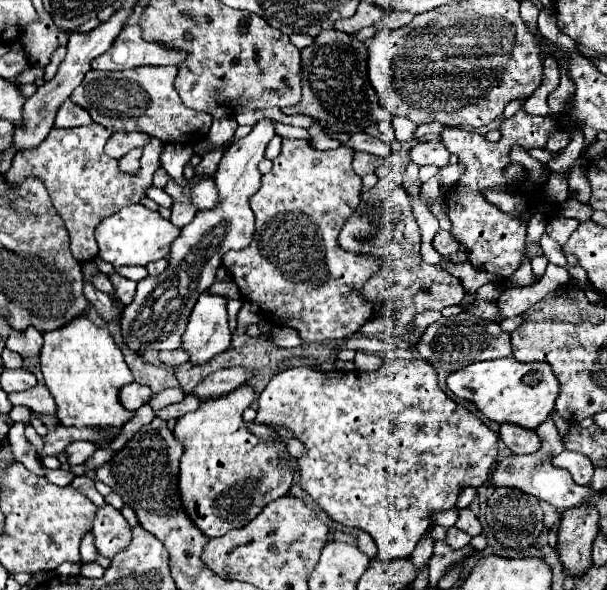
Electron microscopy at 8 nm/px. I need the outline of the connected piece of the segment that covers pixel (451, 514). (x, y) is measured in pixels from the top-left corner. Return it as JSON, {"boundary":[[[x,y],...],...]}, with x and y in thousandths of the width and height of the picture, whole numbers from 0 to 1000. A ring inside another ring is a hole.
{"boundary":[[[743,861],[736,868],[720,868],[713,878],[710,878],[710,892],[730,892],[730,895],[743,895],[750,885],[753,885],[753,861]]]}

